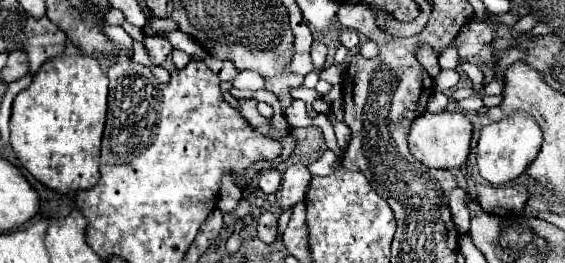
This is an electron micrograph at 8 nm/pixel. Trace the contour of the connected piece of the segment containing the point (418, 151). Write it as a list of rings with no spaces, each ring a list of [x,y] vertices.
[[[442,111],[442,113],[424,113],[414,121],[408,143],[410,143],[410,153],[426,167],[434,169],[454,169],[462,167],[468,161],[470,153],[470,139],[472,139],[472,123],[464,113],[452,113],[452,111]]]

